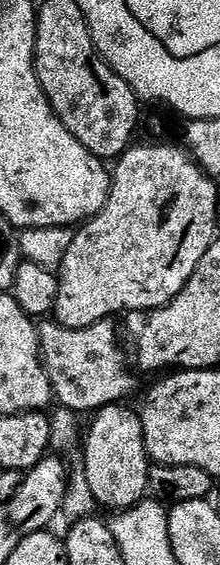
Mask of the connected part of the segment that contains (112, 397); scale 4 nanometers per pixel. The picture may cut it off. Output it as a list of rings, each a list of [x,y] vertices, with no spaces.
[[[47,319],[38,326],[39,352],[43,370],[51,384],[54,400],[78,415],[94,414],[106,405],[122,402],[135,389],[135,377],[127,370],[124,346],[115,338],[114,320],[99,321],[84,329],[66,329]]]

